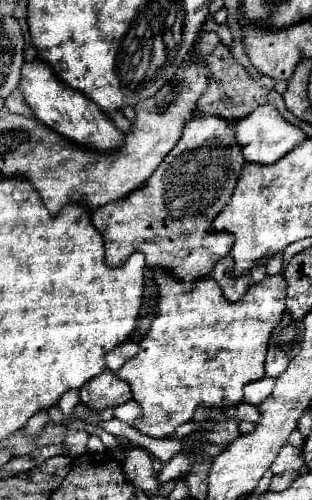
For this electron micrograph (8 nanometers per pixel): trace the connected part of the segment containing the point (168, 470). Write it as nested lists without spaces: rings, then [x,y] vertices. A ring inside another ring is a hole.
[[[177,454],[173,460],[169,460],[167,464],[163,464],[163,470],[157,472],[157,480],[163,484],[163,482],[169,482],[169,480],[177,480],[177,478],[183,478],[187,474],[187,468],[193,460],[187,458],[185,454]]]

